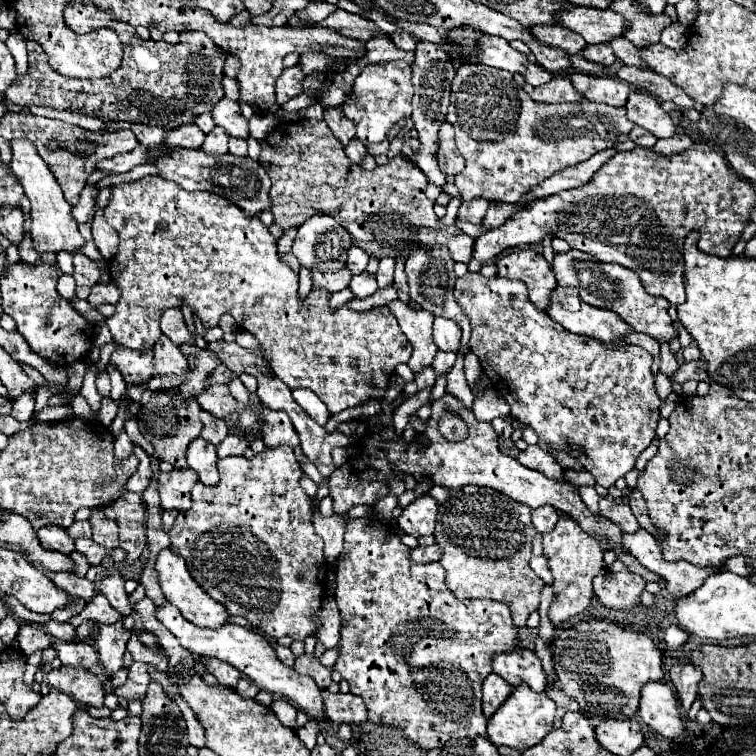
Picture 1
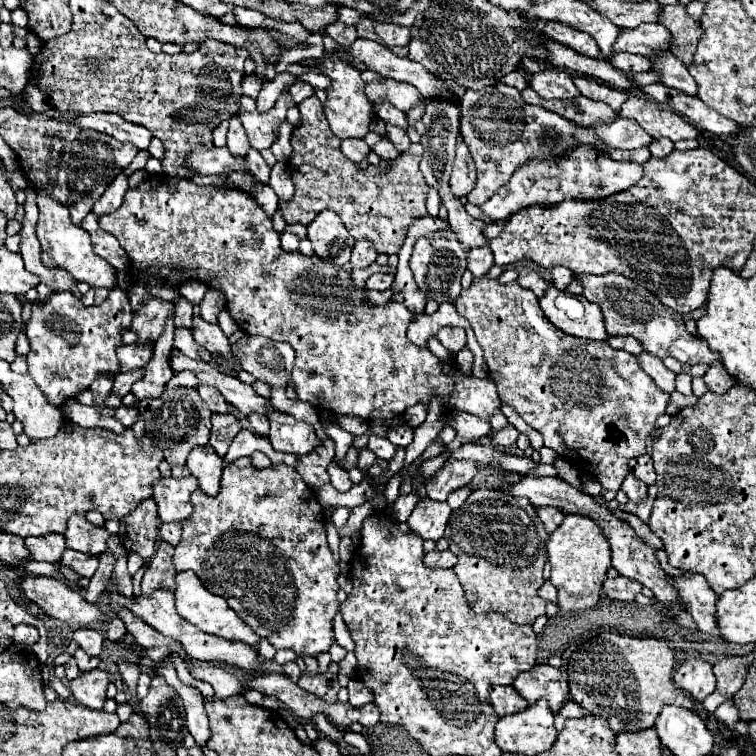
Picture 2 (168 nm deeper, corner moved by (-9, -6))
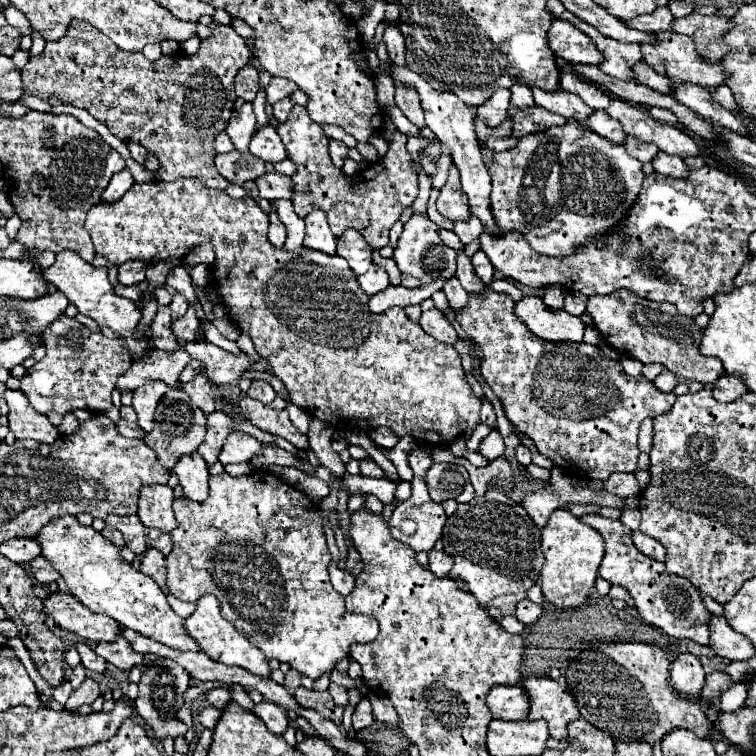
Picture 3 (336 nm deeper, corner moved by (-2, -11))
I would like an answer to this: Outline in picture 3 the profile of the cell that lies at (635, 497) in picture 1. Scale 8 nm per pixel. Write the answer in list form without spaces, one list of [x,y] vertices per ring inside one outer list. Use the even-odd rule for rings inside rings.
[[[615,473],[607,481],[603,481],[603,487],[623,499],[631,497],[631,495],[639,495],[639,491],[641,491],[633,473]]]

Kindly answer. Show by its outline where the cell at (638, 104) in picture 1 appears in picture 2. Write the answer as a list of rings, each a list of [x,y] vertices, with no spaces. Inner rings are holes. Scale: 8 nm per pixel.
[[[630,96],[624,102],[620,116],[634,118],[652,138],[670,138],[672,142],[678,142],[698,136],[698,130],[686,122],[686,118],[674,114],[670,108],[660,108],[644,96]]]

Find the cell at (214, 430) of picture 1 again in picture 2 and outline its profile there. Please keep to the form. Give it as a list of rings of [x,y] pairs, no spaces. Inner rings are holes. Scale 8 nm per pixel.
[[[212,414],[212,434],[210,446],[224,456],[234,440],[234,436],[244,428],[244,422],[236,414]]]

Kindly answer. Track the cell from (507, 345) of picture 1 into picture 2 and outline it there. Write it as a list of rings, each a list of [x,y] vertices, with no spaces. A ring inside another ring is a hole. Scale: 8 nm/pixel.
[[[488,276],[474,278],[472,286],[470,286],[468,290],[462,290],[462,292],[460,292],[460,298],[456,300],[456,310],[458,310],[458,314],[460,314],[462,318],[466,318],[466,320],[470,322],[470,326],[474,328],[476,340],[478,340],[478,344],[480,344],[482,350],[484,350],[484,360],[486,360],[490,378],[492,378],[492,382],[494,382],[496,388],[498,388],[500,400],[502,400],[504,404],[512,406],[528,426],[536,428],[536,430],[544,436],[544,446],[556,450],[564,460],[568,460],[574,468],[582,470],[586,476],[596,478],[606,490],[618,492],[620,486],[622,486],[622,480],[624,480],[626,474],[628,474],[628,462],[630,462],[632,458],[638,458],[638,456],[644,456],[644,454],[646,454],[646,438],[648,438],[648,434],[654,430],[656,420],[666,412],[666,406],[668,406],[668,400],[670,400],[670,394],[658,390],[658,386],[654,386],[654,380],[638,366],[638,356],[634,356],[634,354],[630,354],[630,352],[624,352],[624,350],[616,350],[616,348],[612,348],[608,342],[576,338],[576,336],[564,334],[562,330],[554,328],[554,324],[542,314],[542,308],[538,306],[538,298],[534,296],[534,292],[522,288],[522,286],[516,284],[516,282],[500,284],[498,280],[492,280],[492,278],[488,278]]]

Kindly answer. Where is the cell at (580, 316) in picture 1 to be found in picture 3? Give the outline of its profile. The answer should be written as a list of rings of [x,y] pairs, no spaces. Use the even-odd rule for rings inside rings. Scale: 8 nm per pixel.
[[[523,297],[515,303],[515,315],[545,341],[583,341],[585,325],[563,309],[549,309],[539,297]]]

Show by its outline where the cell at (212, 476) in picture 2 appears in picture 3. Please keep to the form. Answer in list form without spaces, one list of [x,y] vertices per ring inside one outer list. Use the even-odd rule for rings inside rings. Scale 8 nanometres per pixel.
[[[199,453],[183,455],[179,459],[179,463],[173,467],[173,473],[177,475],[179,485],[183,487],[183,497],[187,497],[191,501],[207,499],[209,471],[207,471],[207,463],[203,461],[203,457]]]

